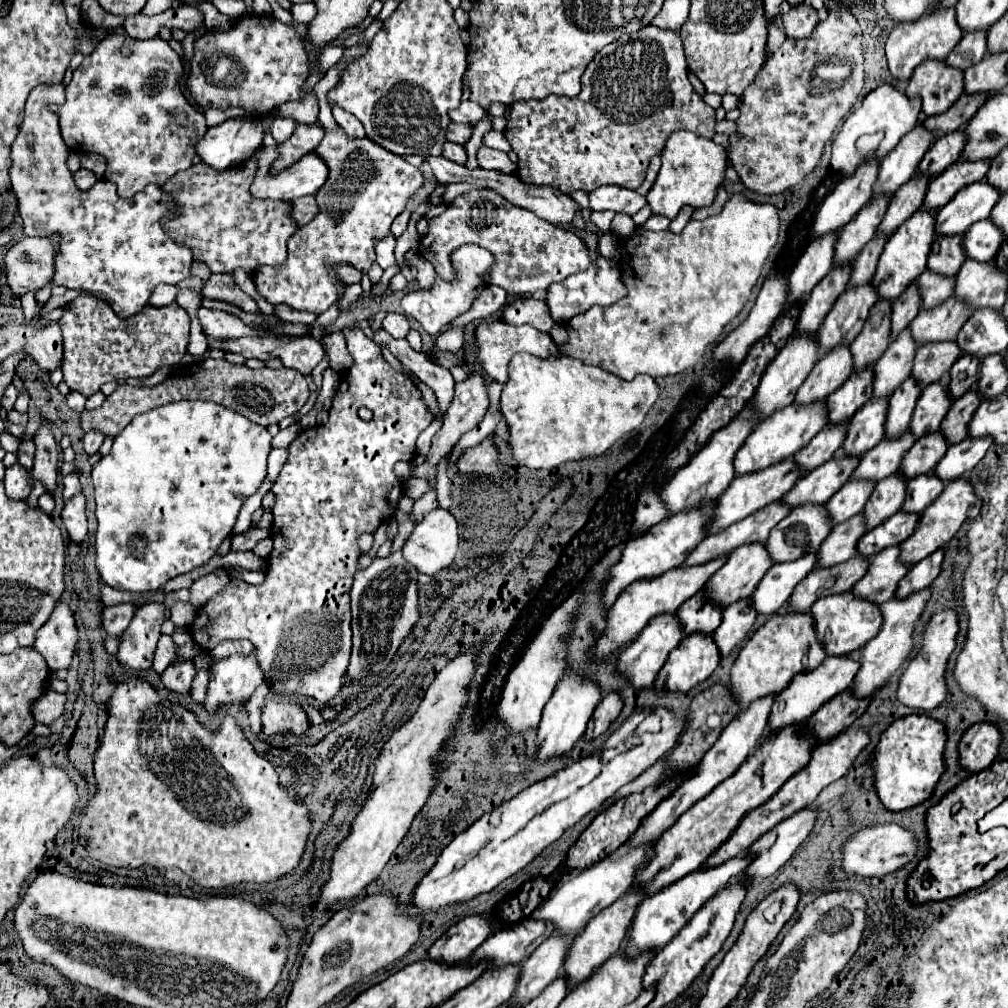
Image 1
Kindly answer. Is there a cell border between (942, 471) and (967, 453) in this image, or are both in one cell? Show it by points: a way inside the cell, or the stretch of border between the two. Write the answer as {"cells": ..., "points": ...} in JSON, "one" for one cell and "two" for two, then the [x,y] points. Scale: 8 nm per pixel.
{"cells":"one","points":[[956,462]]}

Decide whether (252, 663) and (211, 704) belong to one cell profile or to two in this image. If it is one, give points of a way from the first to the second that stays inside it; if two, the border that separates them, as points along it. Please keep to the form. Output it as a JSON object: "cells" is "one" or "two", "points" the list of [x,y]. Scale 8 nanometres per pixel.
{"cells":"one","points":[[218,680]]}

